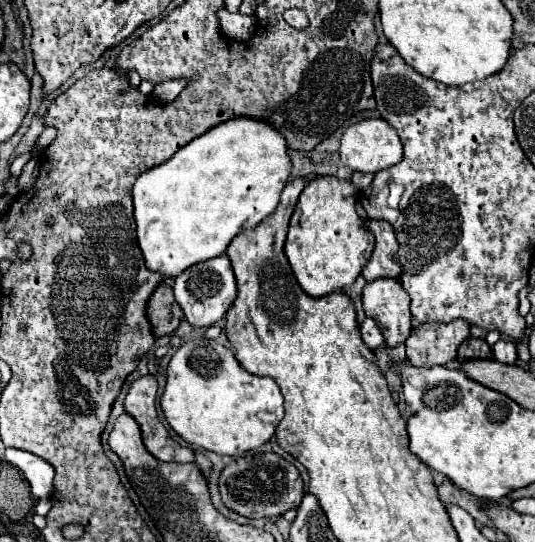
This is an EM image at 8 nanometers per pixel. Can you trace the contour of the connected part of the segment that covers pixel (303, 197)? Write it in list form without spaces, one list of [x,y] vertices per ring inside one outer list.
[[[322,176],[308,182],[298,198],[296,210],[290,218],[284,254],[290,260],[300,288],[312,298],[320,298],[350,286],[372,256],[374,236],[366,222],[356,214],[356,194],[358,190],[352,182]]]

